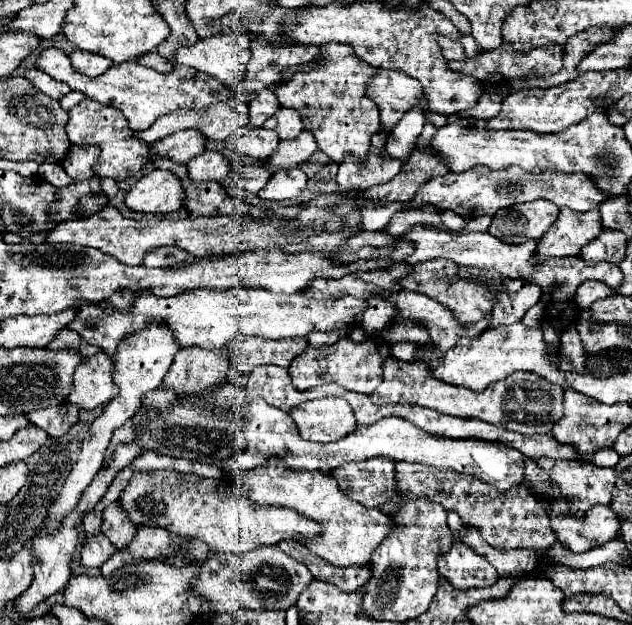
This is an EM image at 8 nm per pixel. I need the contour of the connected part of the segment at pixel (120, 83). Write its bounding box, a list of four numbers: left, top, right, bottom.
[35,47,231,133]

